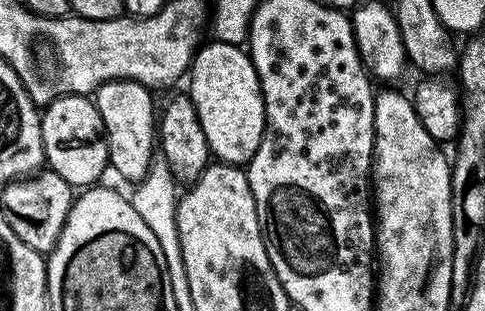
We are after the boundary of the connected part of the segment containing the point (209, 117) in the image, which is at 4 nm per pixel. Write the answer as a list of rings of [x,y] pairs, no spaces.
[[[215,39],[201,44],[192,60],[190,78],[192,82],[186,86],[198,111],[198,123],[202,123],[202,135],[206,135],[208,152],[217,162],[237,167],[247,166],[258,151],[264,134],[264,96],[260,90],[260,80],[251,56],[241,46],[231,45]]]

